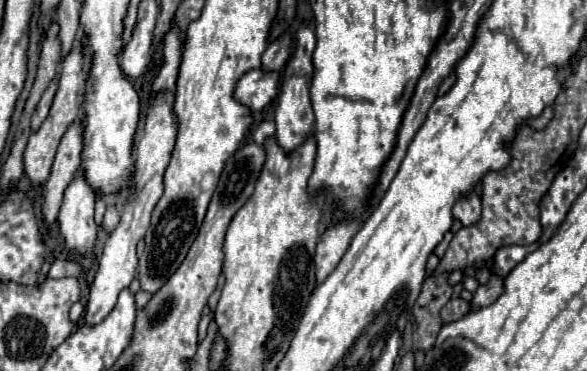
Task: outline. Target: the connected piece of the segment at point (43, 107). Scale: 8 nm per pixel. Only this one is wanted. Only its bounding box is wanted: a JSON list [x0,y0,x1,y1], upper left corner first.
[31,79,57,133]

